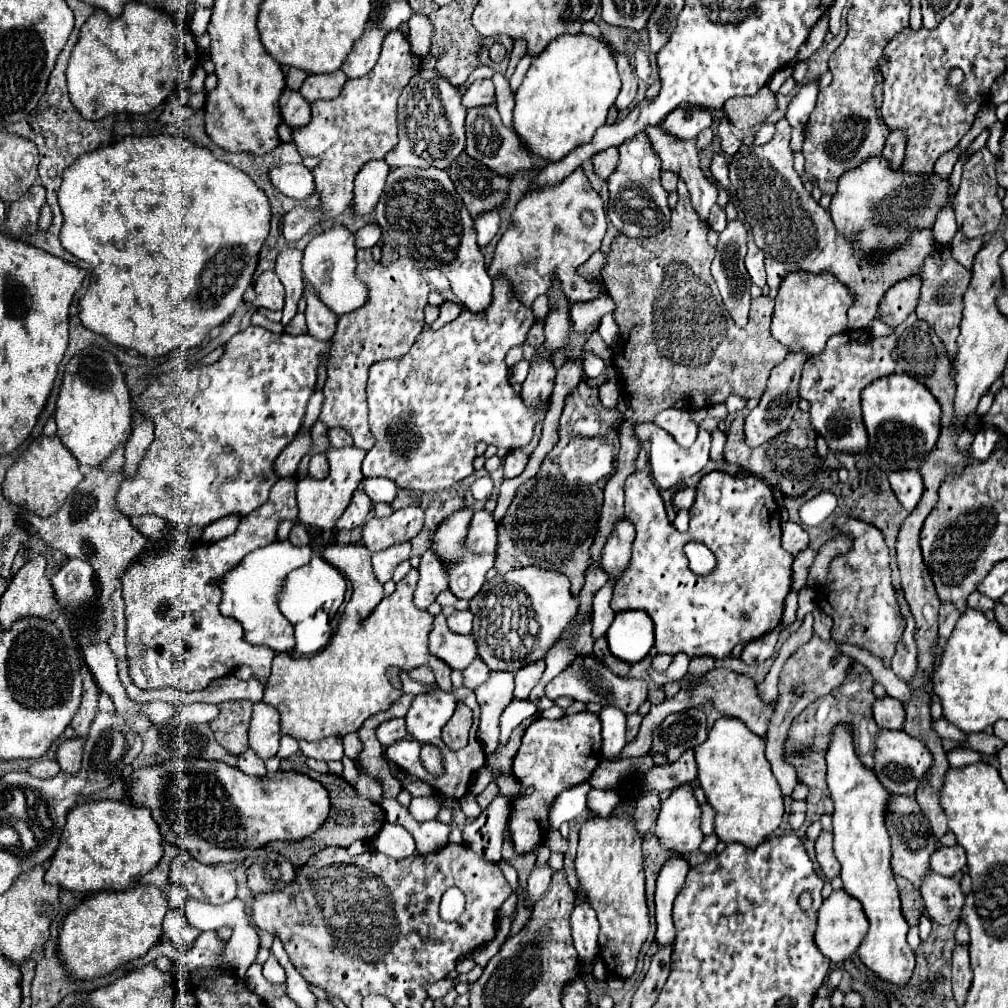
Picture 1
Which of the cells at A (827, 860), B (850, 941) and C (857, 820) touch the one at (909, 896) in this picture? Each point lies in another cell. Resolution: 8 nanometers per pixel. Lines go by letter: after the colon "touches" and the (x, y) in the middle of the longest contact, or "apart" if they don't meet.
A: apart
B: apart
C: touches (900, 901)

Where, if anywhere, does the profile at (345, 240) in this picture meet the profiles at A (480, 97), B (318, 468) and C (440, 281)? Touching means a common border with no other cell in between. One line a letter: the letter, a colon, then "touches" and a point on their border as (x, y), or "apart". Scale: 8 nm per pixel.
A: apart
B: apart
C: apart

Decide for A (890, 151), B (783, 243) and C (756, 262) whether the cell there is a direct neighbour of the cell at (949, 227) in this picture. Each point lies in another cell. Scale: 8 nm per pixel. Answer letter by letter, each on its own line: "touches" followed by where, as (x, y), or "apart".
A: apart
B: touches (934, 239)
C: apart

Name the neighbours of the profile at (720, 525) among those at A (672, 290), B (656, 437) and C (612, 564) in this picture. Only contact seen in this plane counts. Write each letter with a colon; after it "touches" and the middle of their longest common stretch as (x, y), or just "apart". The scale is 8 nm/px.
A: touches (624, 492)
B: touches (652, 479)
C: touches (631, 548)

